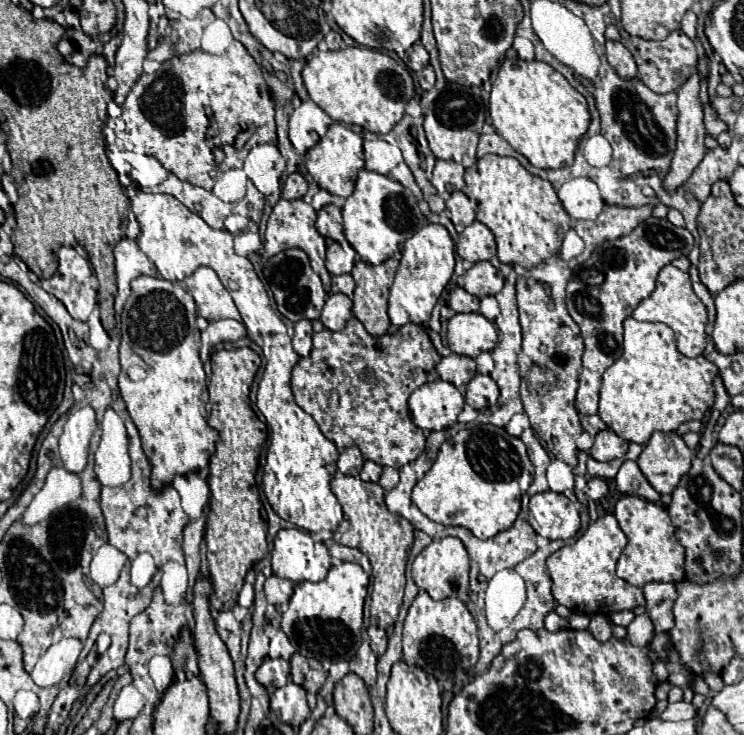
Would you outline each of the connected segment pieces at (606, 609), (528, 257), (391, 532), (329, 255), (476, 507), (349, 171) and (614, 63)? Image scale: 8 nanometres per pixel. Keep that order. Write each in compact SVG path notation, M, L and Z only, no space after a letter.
M606 514L592 522L574 544L562 546L552 556L548 556L546 566L552 578L552 594L556 602L564 604L570 612L586 616L610 616L620 610L634 610L636 606L644 606L646 600L642 590L616 576L616 562L624 546L626 534L620 530L616 518Z
M486 154L482 158L478 158L478 162L467 168L464 174L466 187L463 192L474 200L476 206L476 220L480 220L482 224L486 224L492 234L496 236L496 244L498 244L498 260L506 262L506 264L520 264L522 268L532 268L538 262L546 262L552 256L556 256L560 252L564 234L572 228L572 220L566 214L562 202L556 196L556 190L552 188L552 184L548 180L542 180L540 176L530 174L516 158L502 158L496 154Z
M336 472L332 480L332 492L338 498L342 510L344 510L344 520L338 526L334 540L344 546L358 548L370 558L372 566L372 604L370 604L370 622L380 628L390 628L396 618L398 610L402 606L402 596L404 596L404 570L406 570L406 560L408 552L414 542L414 526L404 520L398 514L388 512L384 504L384 490L380 484L374 482L364 482L354 476L346 476Z
M330 242L328 250L326 250L326 268L330 274L338 276L338 274L348 274L354 266L354 256L352 252L346 252L342 248L342 244L338 242Z
M484 424L476 436L472 430L460 430L440 446L432 468L416 482L412 502L430 520L448 526L464 526L476 538L488 540L514 524L522 494L532 484L532 474L534 466L526 454L524 442L510 436L504 428Z
M334 122L328 128L328 132L324 134L324 138L320 138L320 142L306 152L304 164L306 164L306 170L310 172L310 176L314 178L314 182L322 190L328 190L330 194L346 198L354 190L354 182L356 182L356 176L358 176L360 168L364 168L362 136L356 134L350 126Z
M606 40L606 58L608 58L610 66L622 78L634 78L636 76L636 62L634 62L630 50L622 42Z

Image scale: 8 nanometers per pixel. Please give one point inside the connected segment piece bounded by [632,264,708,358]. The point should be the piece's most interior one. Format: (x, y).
(673, 302)

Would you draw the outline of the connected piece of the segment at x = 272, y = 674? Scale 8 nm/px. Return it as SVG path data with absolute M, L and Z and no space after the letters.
M266 658L262 666L256 670L256 680L266 688L280 688L288 682L288 674L290 674L290 664L286 660Z

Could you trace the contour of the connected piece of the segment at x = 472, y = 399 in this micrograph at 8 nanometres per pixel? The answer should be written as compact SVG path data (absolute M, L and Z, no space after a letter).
M476 374L468 384L466 384L466 404L472 406L474 410L482 410L488 406L494 406L500 396L500 390L496 382L486 376L486 374Z

